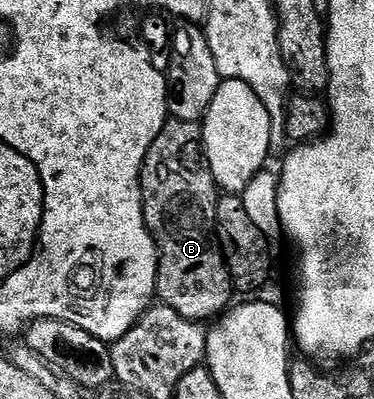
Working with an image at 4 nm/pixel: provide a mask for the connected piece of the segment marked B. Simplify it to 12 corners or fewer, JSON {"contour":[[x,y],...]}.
{"contour":[[200,123],[144,158],[156,299],[215,320],[234,288]]}

